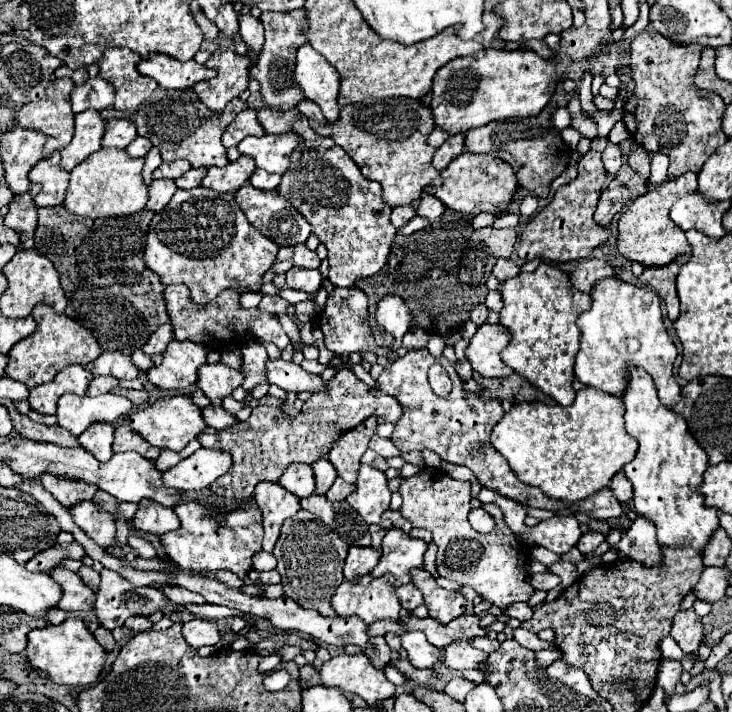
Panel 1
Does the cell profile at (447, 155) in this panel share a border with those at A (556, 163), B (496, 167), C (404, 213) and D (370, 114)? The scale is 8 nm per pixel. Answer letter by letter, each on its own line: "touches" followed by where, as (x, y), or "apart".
A: touches (464, 141)
B: touches (453, 159)
C: apart
D: touches (432, 162)

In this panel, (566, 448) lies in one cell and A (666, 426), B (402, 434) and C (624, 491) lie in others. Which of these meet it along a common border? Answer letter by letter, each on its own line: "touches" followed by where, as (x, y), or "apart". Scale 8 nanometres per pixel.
A: touches (628, 433)
B: touches (515, 471)
C: touches (614, 475)

